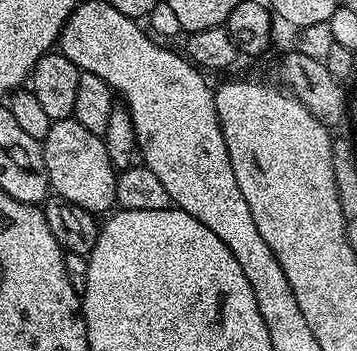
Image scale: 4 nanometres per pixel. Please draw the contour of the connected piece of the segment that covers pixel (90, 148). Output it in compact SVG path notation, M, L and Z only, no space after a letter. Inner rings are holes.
M73 118L53 121L49 127L42 140L42 153L53 195L62 196L68 202L76 202L76 206L84 206L84 210L95 214L106 211L109 213L116 204L118 177L108 158L105 139L92 134L92 130L84 130L84 126L80 126L80 122L76 122Z

